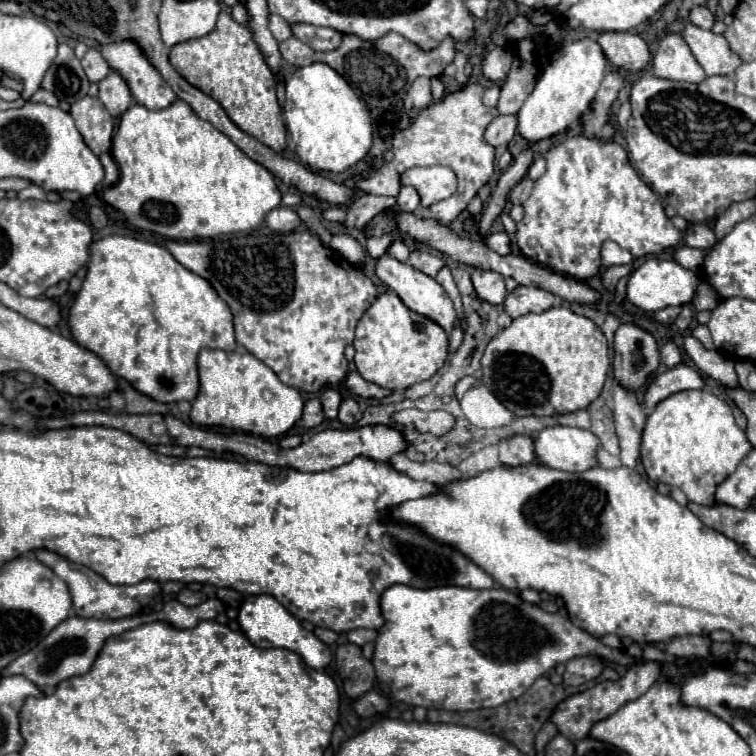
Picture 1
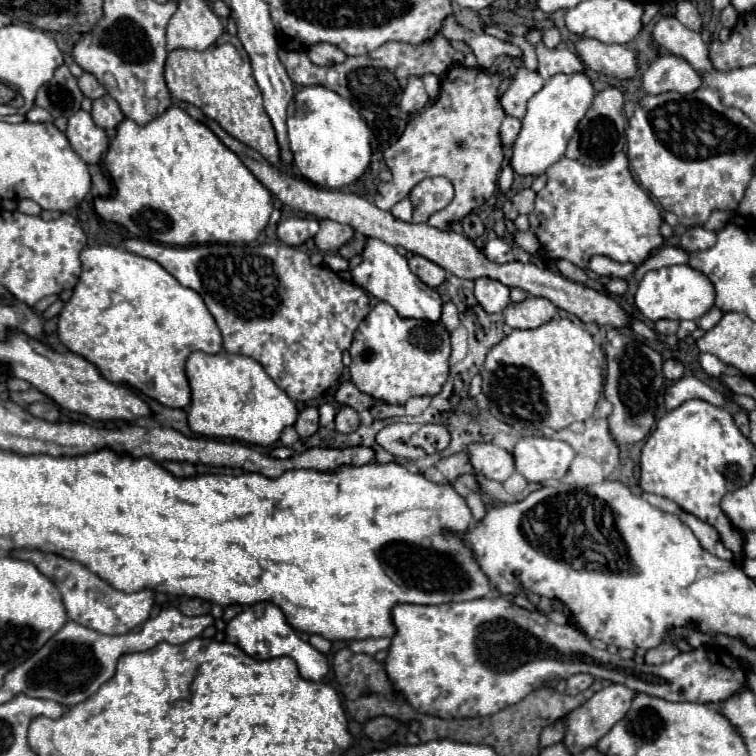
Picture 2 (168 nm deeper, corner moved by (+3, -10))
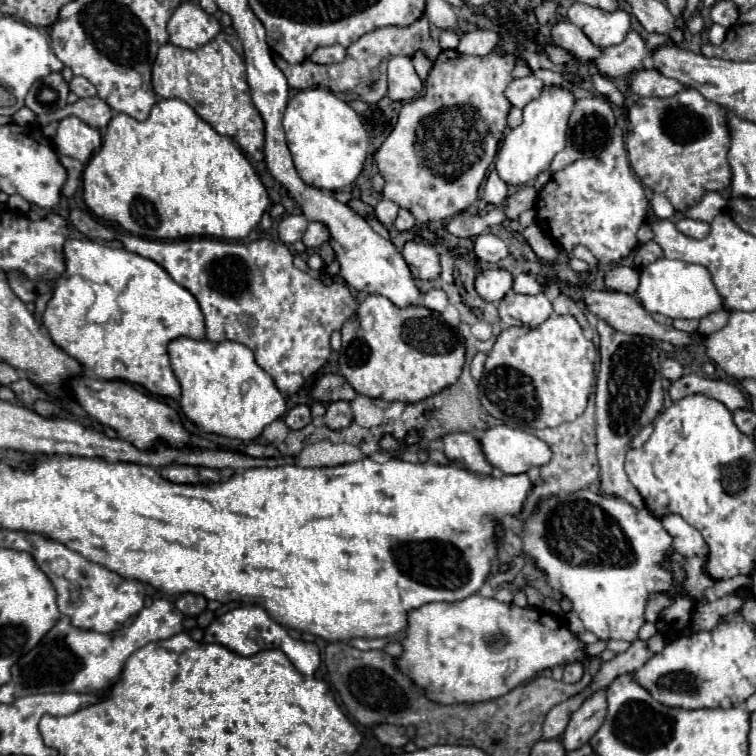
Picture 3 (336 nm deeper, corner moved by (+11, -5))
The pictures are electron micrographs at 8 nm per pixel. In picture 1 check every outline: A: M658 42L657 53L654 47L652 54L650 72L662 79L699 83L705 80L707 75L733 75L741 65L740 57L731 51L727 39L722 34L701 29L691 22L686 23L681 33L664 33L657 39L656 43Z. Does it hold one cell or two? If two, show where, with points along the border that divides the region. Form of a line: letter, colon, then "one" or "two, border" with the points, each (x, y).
A: two, border (680, 33), (692, 54), (706, 75)

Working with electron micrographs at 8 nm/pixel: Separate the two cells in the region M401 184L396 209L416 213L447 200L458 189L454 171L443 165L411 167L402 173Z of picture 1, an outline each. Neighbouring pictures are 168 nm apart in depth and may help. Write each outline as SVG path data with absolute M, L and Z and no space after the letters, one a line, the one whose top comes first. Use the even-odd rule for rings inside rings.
M443 165L411 167L401 175L402 186L417 190L421 209L447 200L458 189L458 179L451 168Z
M401 186L396 198L396 209L406 212L421 213L420 197L415 188Z

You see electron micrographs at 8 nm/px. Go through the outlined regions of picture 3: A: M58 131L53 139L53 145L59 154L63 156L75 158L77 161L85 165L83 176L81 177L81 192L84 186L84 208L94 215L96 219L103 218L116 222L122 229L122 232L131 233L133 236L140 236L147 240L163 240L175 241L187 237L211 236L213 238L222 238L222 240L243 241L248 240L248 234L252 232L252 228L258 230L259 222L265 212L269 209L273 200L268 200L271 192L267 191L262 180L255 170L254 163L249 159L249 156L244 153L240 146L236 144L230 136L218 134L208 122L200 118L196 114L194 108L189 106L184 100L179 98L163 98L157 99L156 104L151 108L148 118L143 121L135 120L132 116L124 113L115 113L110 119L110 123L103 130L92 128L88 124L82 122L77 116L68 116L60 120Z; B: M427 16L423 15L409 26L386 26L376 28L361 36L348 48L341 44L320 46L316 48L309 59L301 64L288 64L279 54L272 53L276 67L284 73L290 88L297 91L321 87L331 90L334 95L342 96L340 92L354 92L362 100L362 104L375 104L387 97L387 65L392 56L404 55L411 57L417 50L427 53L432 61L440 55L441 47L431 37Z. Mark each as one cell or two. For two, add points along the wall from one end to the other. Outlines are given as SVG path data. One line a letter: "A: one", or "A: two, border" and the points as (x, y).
A: two, border (102, 132), (101, 144), (86, 162), (86, 165)
B: two, border (347, 48), (344, 58), (337, 63), (320, 64), (308, 59)

